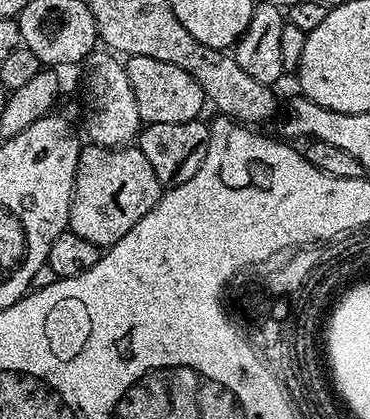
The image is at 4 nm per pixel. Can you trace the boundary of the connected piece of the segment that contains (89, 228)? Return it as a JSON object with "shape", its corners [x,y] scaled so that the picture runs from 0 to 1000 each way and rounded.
{"shape":[[[232,344],[208,391],[184,554],[268,589],[308,585],[419,494],[438,458],[441,444],[419,427],[419,408],[408,408],[408,389],[386,379],[378,356]]]}

